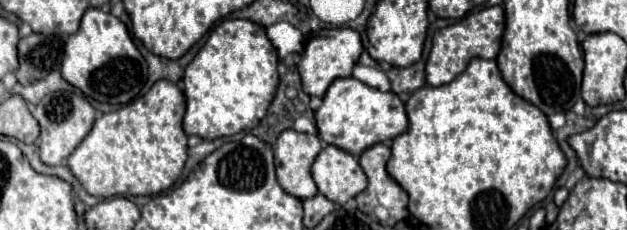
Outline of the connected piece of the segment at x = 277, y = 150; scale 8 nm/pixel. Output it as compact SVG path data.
M284 130L278 136L274 144L274 158L280 162L280 166L276 166L276 176L284 192L300 200L312 198L318 192L316 182L310 176L310 166L320 150L320 138L314 134Z

